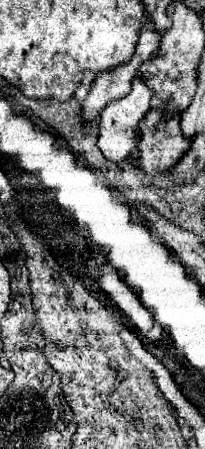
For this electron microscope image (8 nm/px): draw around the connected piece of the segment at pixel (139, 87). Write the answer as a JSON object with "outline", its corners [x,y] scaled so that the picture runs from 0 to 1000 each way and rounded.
{"outline":[[[673,169],[673,174],[644,178],[644,205],[615,218],[566,223],[566,227],[527,232],[527,241],[507,241],[507,249],[488,254],[488,276],[478,276],[488,281],[478,330],[488,330],[488,339],[507,343],[517,356],[595,361],[634,343],[663,339],[663,312],[683,312],[683,303],[673,303],[673,272],[732,245],[732,227],[741,227],[741,200]]]}

